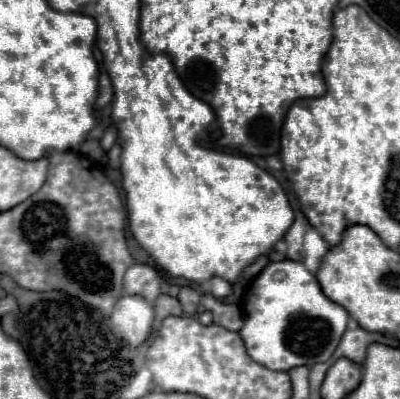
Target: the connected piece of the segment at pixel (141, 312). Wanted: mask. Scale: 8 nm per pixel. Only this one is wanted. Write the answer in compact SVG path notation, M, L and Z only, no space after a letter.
M123 296L115 304L115 310L109 318L111 332L125 342L127 348L141 346L153 324L153 306L147 304L141 296Z

